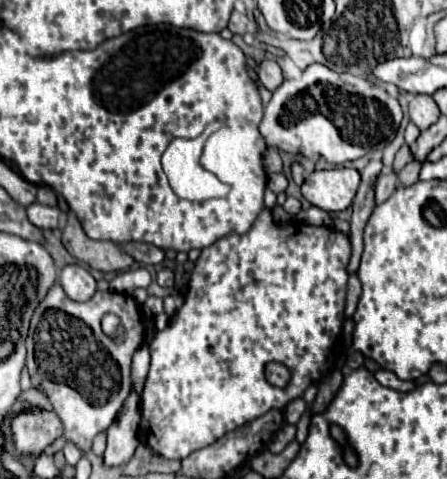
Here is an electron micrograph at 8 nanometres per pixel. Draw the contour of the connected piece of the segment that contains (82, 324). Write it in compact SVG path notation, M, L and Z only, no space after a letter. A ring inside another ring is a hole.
M55 281L31 317L27 335L27 371L31 383L47 395L63 423L63 435L67 441L77 443L81 451L91 449L93 437L113 423L131 393L131 357L143 343L145 331L141 313L143 307L131 295L97 291L93 299L77 303ZM105 313L115 313L121 319L127 331L123 343L115 343L101 331L101 317Z

